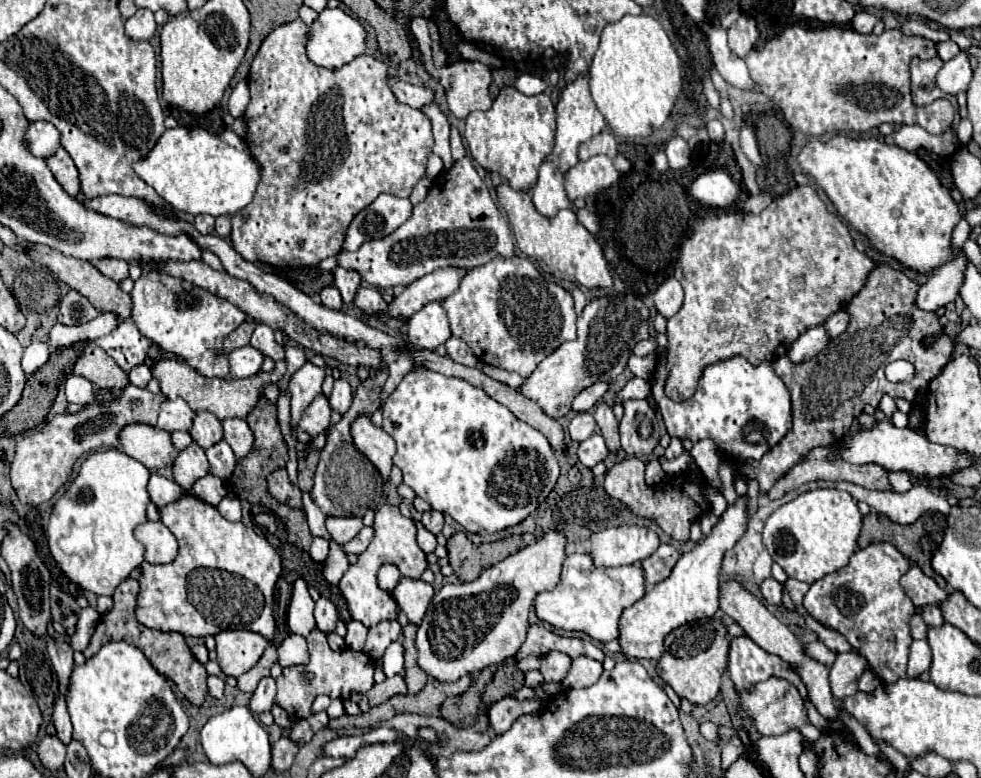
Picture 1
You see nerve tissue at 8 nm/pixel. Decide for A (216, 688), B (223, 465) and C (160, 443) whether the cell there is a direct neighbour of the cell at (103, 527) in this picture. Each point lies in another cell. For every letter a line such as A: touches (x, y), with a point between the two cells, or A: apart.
A: apart
B: apart
C: touches (135, 458)

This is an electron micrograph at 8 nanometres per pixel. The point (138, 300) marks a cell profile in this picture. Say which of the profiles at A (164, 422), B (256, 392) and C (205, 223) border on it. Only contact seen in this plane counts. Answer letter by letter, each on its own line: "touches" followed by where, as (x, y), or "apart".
A: apart
B: touches (200, 372)
C: apart

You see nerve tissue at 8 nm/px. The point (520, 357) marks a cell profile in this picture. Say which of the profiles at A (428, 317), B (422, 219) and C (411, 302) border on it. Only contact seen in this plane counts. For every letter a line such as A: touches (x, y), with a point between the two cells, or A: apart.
A: touches (447, 318)
B: touches (489, 261)
C: touches (457, 287)

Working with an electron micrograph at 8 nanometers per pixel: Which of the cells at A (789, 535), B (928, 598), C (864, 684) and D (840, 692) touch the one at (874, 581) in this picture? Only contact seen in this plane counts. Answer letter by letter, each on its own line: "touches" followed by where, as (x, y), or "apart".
A: touches (836, 570)
B: touches (904, 590)
C: touches (875, 674)
D: touches (863, 656)

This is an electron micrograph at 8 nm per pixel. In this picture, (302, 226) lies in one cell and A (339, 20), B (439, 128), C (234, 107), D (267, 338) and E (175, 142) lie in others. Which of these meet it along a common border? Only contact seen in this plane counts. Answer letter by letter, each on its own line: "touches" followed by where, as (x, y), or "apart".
A: touches (324, 66)
B: touches (431, 128)
C: touches (249, 99)
D: apart
E: touches (260, 174)

